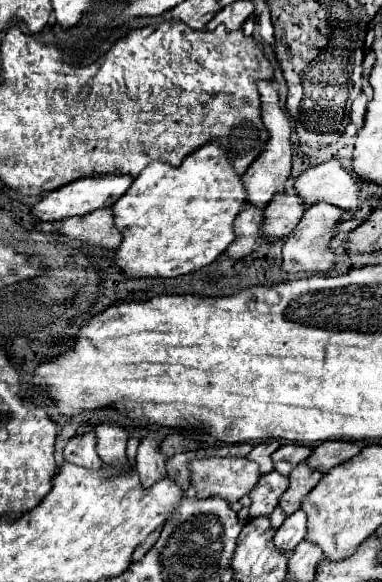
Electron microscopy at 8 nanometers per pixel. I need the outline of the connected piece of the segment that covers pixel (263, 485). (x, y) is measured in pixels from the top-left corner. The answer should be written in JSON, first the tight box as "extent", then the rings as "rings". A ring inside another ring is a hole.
{"extent":[250,471,290,517],"rings":[[[272,471],[272,473],[268,473],[268,475],[262,475],[258,487],[254,487],[254,489],[250,491],[250,497],[252,497],[250,517],[270,515],[272,509],[278,505],[280,497],[286,493],[288,483],[290,483],[288,477],[280,475],[278,471]]]}

